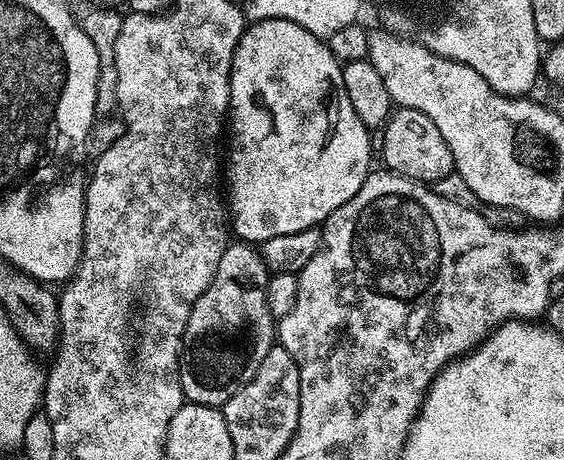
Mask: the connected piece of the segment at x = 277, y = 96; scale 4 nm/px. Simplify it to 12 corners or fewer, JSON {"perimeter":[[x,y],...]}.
{"perimeter":[[244,28],[225,201],[240,242],[322,226],[372,172],[340,61]]}

